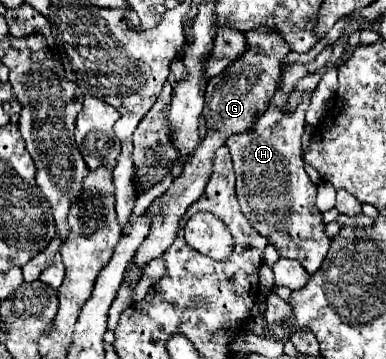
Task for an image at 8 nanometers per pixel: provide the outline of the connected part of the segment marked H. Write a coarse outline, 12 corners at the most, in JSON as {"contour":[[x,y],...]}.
{"contour":[[284,66],[254,128],[226,140],[242,212],[310,274],[330,248],[302,160],[304,116],[286,104],[326,66]]}

